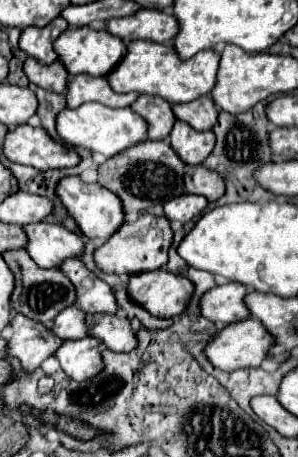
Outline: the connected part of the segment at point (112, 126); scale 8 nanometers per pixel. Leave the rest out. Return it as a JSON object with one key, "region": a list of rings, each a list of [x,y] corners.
{"region":[[[88,102],[78,108],[64,108],[56,116],[56,132],[70,146],[82,146],[92,154],[102,154],[106,158],[130,148],[132,144],[146,138],[146,122],[134,116],[130,108],[108,108],[104,104]]]}

